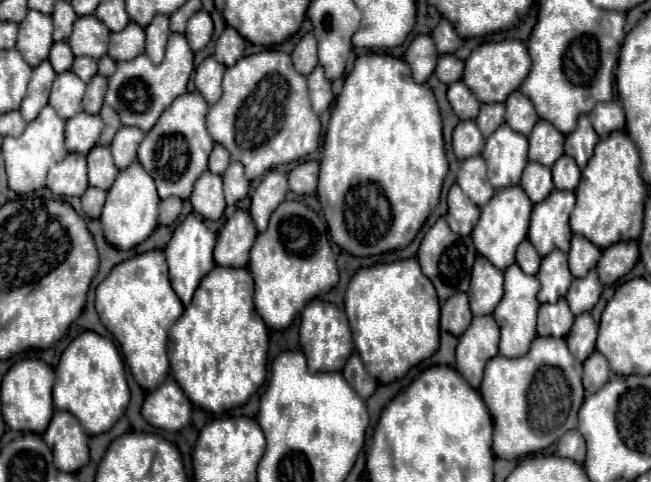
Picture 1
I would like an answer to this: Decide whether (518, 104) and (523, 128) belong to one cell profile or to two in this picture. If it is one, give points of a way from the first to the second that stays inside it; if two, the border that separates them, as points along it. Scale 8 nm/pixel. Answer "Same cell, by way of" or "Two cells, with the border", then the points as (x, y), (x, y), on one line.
Same cell, by way of (521, 126)

